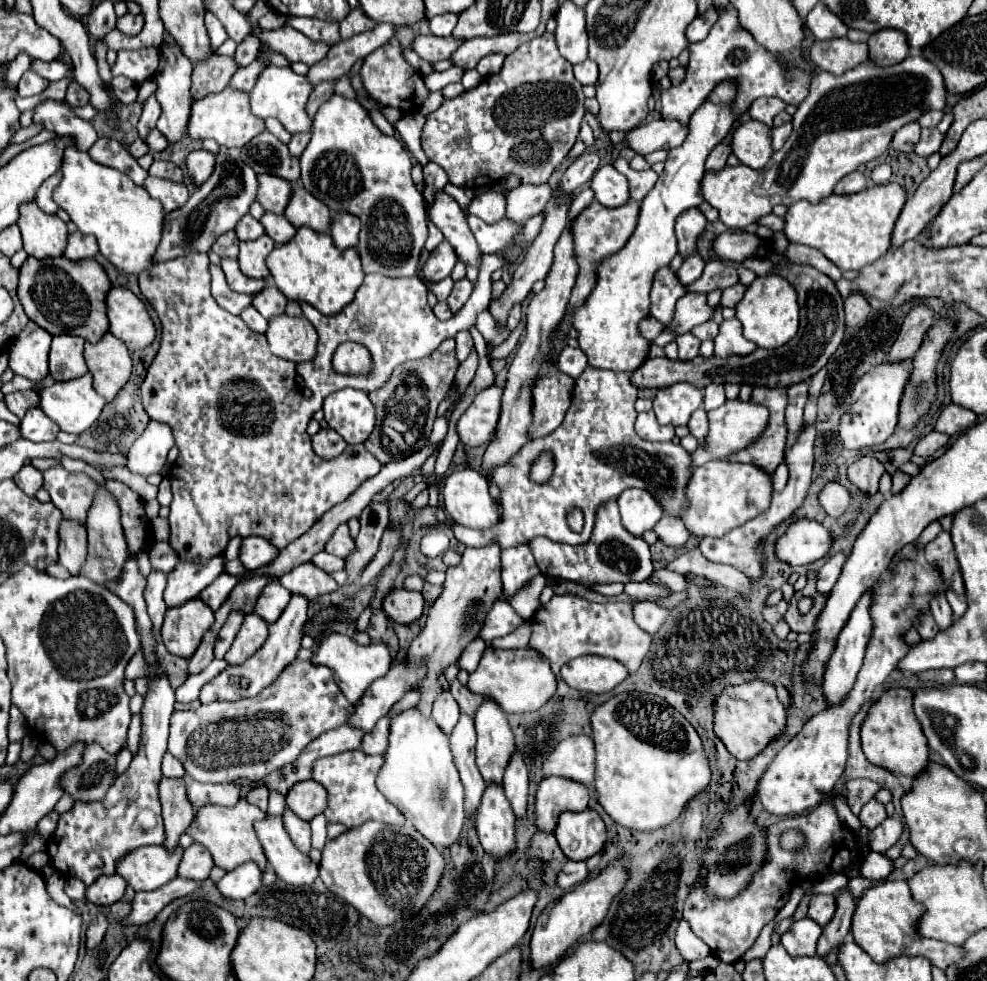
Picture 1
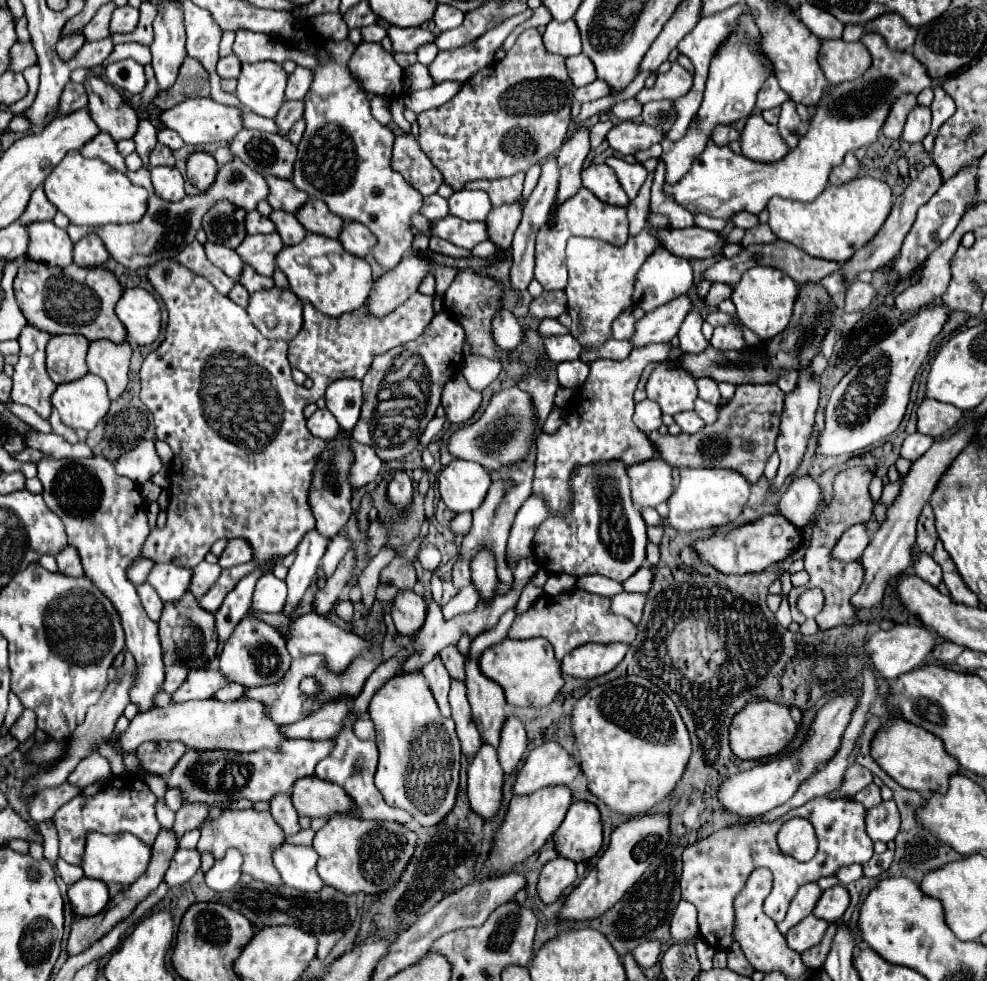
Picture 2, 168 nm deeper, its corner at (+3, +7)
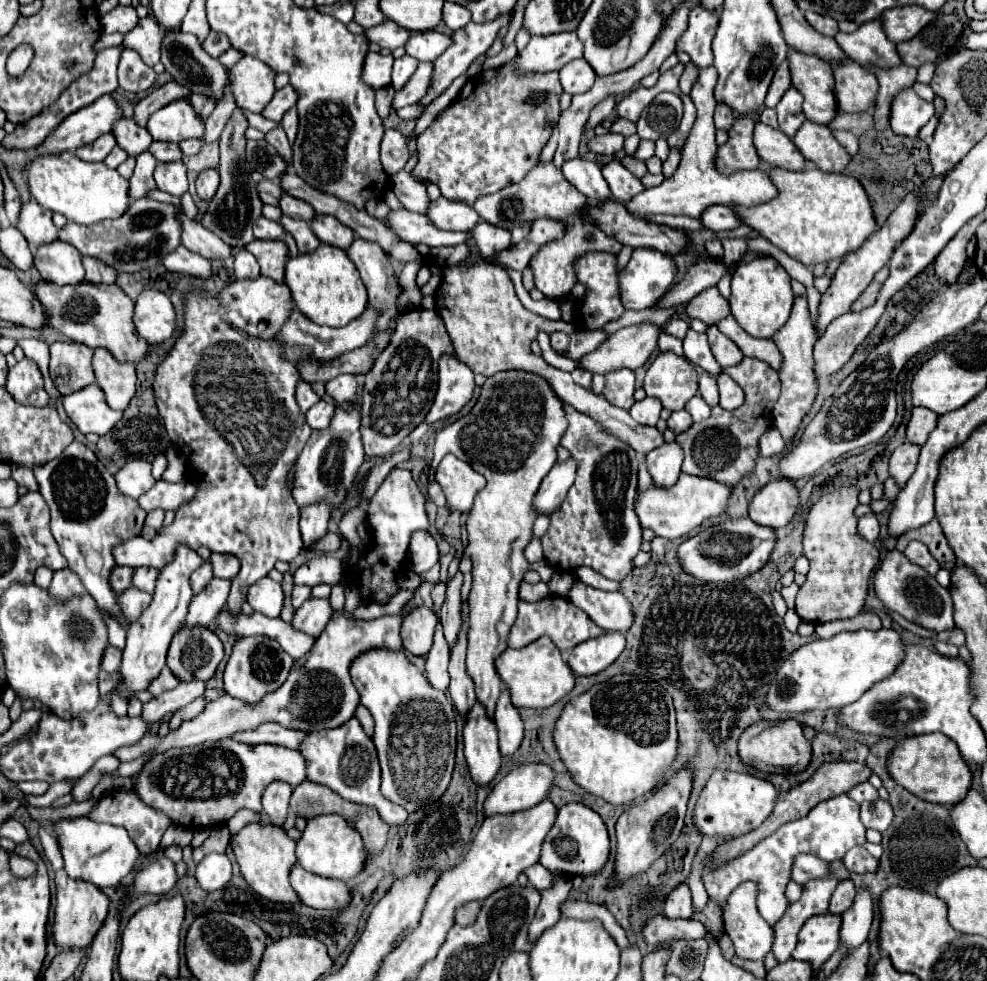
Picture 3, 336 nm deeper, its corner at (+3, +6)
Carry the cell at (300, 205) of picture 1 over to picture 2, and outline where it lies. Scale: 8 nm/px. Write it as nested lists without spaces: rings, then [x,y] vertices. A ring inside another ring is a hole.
[[[306,200],[304,208],[298,208],[296,214],[298,222],[314,234],[322,234],[328,238],[338,238],[344,220],[328,210],[328,206],[320,200]]]

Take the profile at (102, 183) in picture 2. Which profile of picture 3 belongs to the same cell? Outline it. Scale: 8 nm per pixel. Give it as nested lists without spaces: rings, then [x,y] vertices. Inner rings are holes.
[[[66,151],[60,155],[34,157],[28,167],[28,189],[30,195],[54,213],[64,215],[68,221],[92,225],[104,219],[116,219],[128,209],[128,181],[120,177],[116,169],[108,169],[104,163],[88,163]]]

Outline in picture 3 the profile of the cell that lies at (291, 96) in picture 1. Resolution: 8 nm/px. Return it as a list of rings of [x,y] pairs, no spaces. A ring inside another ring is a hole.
[[[250,55],[242,57],[234,67],[230,67],[228,81],[236,105],[252,113],[260,113],[276,91],[274,73],[268,65]]]

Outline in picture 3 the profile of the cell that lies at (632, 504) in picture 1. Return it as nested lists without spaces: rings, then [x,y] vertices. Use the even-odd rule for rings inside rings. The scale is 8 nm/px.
[[[676,441],[664,443],[656,449],[652,449],[646,455],[646,461],[648,461],[648,471],[652,475],[652,481],[656,481],[656,485],[664,485],[664,489],[668,489],[668,485],[674,485],[678,481],[680,467],[684,461],[684,451]]]

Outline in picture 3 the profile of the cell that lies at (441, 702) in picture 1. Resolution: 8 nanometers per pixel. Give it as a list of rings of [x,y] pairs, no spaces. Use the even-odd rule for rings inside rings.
[[[436,625],[436,633],[434,633],[434,645],[432,651],[426,657],[426,677],[430,681],[432,687],[446,691],[448,689],[448,659],[450,659],[450,647],[444,639],[442,633],[442,625]]]

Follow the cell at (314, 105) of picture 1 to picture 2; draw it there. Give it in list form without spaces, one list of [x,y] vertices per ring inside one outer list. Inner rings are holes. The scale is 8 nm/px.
[[[290,100],[284,104],[284,108],[280,108],[278,116],[276,116],[276,124],[280,128],[280,134],[286,136],[288,130],[300,120],[304,118],[304,100]]]

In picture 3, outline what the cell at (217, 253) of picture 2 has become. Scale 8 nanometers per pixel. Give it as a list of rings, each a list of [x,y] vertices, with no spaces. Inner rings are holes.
[[[180,213],[178,219],[182,223],[180,241],[186,249],[206,257],[208,261],[226,261],[230,257],[232,247],[216,237],[210,229],[206,229],[200,221],[192,221],[184,213]]]

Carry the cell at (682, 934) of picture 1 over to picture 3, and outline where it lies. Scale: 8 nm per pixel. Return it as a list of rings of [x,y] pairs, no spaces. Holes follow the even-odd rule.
[[[680,883],[670,891],[670,895],[664,899],[664,915],[670,919],[682,917],[688,919],[692,915],[692,897],[686,883]]]

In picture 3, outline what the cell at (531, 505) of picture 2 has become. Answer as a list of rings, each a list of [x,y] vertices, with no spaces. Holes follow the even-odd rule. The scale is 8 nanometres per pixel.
[[[574,457],[556,463],[550,469],[550,473],[544,477],[544,485],[540,485],[540,493],[536,493],[536,509],[540,509],[540,513],[556,511],[564,501],[568,489],[572,487],[574,477],[576,477]]]

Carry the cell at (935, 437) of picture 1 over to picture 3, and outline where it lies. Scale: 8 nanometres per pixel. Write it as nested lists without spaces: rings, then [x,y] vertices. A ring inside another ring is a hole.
[[[902,443],[890,455],[890,467],[888,467],[888,471],[890,471],[890,477],[896,481],[896,485],[900,489],[904,489],[904,485],[908,483],[908,479],[916,471],[918,455],[920,455],[920,447],[912,445],[912,443]]]

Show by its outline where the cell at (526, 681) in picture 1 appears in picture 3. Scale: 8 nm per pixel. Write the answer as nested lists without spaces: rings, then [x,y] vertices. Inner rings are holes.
[[[540,637],[538,641],[522,649],[506,649],[496,659],[496,669],[502,681],[506,683],[508,691],[512,693],[514,707],[550,707],[556,701],[560,701],[566,693],[570,693],[574,687],[574,673],[562,661],[560,651],[550,637]]]

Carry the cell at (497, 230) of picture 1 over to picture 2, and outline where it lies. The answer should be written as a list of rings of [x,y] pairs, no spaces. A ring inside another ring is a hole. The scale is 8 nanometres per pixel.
[[[446,216],[446,220],[434,222],[432,234],[466,250],[472,250],[476,244],[488,240],[486,222],[468,222],[458,220],[456,216]]]

